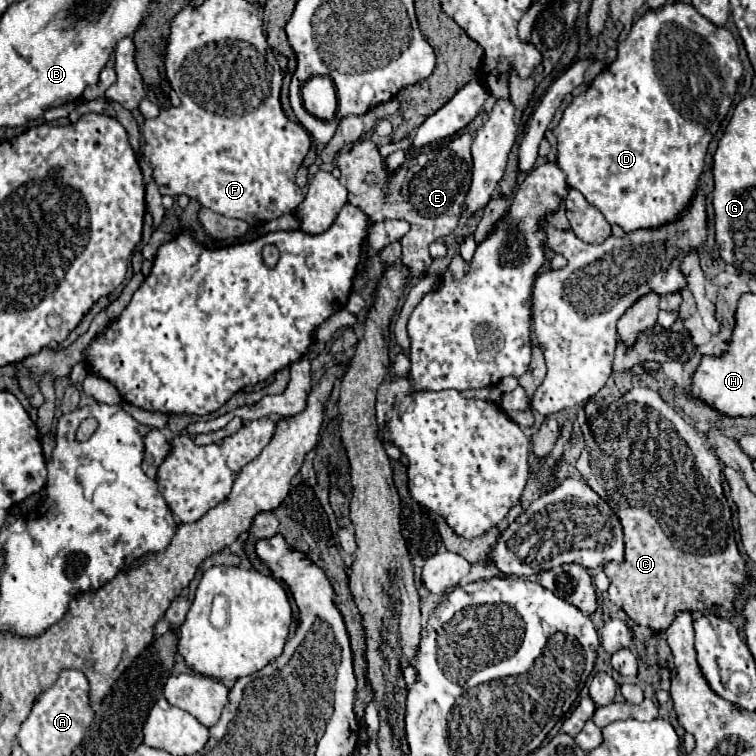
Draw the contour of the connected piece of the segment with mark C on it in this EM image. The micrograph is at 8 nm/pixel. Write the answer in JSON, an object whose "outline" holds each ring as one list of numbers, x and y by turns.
{"outline":[[632,388,616,400,604,416,590,424,598,448,584,448,576,470,586,484,608,502,618,514,624,532,624,562,608,562,604,572,610,580,608,598,618,604,636,624,650,630,666,630,674,622,674,614,682,610,702,612,712,606,734,610,734,600,740,588,754,578,746,570,746,562,738,552,732,512,724,496,720,462,710,452,704,438,698,436,672,406,668,406,658,392,650,388]]}

